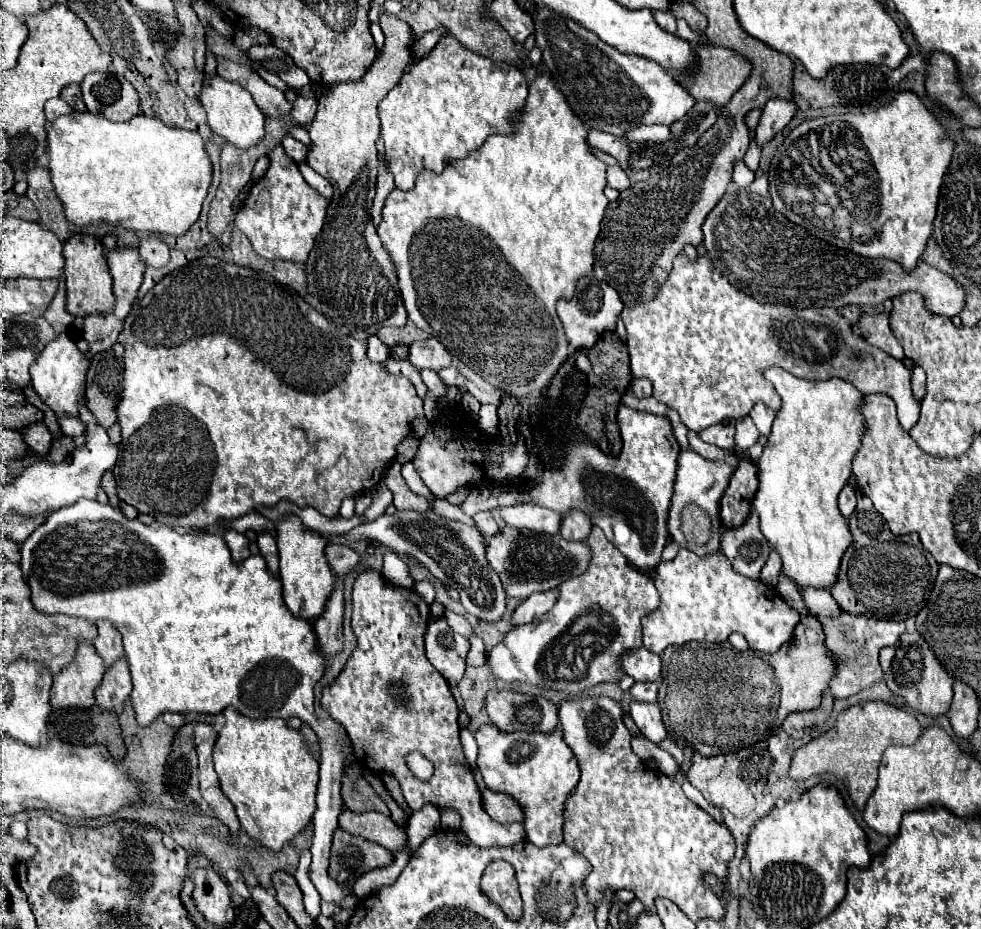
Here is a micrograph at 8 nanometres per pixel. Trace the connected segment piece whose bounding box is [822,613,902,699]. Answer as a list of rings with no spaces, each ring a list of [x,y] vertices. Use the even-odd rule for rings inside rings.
[[[842,613],[838,619],[822,619],[822,625],[824,625],[824,633],[826,633],[826,647],[832,649],[840,661],[836,677],[830,683],[830,693],[836,699],[846,699],[846,697],[856,695],[856,693],[876,685],[878,681],[882,681],[878,653],[884,647],[892,647],[900,639],[902,631],[898,631],[894,635],[892,629],[888,629],[888,631],[880,629],[880,619],[854,617],[848,613]]]

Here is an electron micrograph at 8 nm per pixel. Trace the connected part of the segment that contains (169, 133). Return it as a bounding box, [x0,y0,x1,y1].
[48,111,212,237]

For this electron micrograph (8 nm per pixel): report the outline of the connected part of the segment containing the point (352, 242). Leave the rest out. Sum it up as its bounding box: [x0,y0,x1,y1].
[306,13,414,341]

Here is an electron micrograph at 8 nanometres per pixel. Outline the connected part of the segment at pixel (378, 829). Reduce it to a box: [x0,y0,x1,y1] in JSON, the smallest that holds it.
[338,809,406,853]

